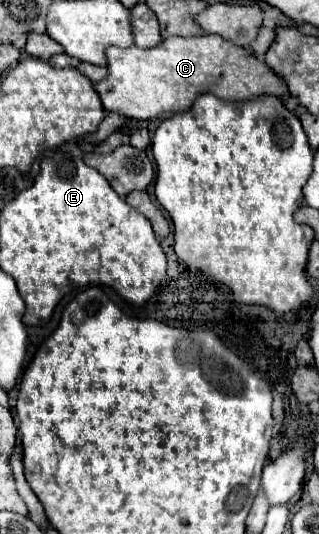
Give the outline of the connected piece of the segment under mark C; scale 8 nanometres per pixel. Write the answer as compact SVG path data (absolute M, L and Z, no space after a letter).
M197 35L197 37L169 37L163 39L159 45L151 49L139 49L139 47L109 47L105 51L107 55L107 77L95 83L95 91L101 97L101 103L105 111L113 111L119 115L125 115L129 119L153 119L163 113L181 113L191 109L193 101L201 93L219 93L225 101L245 101L253 99L257 95L277 95L283 97L287 93L285 83L255 55L249 55L243 47L237 47L219 35Z

